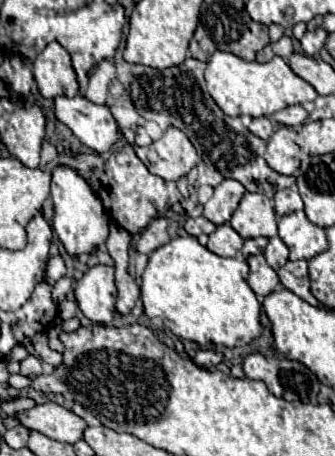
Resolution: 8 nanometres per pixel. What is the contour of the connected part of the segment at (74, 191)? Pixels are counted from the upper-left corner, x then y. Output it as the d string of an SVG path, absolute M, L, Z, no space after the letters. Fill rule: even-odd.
M68 165L54 167L50 195L54 199L52 227L70 255L78 257L84 253L92 253L96 249L96 245L106 241L106 237L108 237L108 213L102 207L100 199L94 195L90 183L76 169L72 169Z

